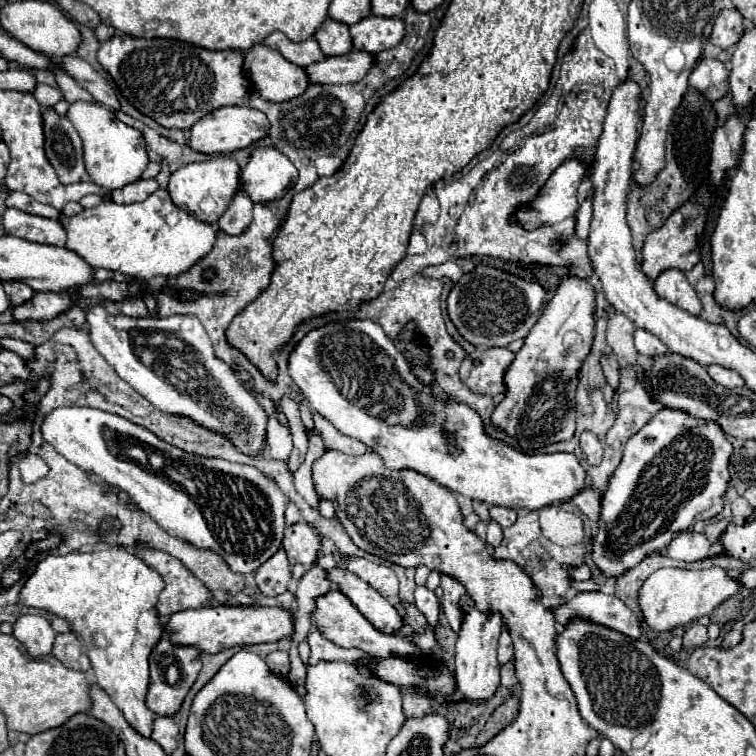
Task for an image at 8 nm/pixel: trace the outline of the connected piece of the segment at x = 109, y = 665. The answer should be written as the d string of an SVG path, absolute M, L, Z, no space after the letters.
M103 547L93 553L47 555L19 591L27 607L45 609L65 621L85 645L97 685L123 711L125 719L143 737L151 735L155 713L145 705L149 687L149 655L163 637L155 611L163 579L139 557L123 547Z

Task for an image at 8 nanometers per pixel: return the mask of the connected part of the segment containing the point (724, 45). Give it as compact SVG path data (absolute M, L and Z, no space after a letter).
M723 9L713 25L709 41L721 49L729 49L739 41L743 33L743 15L737 9Z

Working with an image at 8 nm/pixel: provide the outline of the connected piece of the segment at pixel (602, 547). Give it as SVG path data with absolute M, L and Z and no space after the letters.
M661 409L647 425L643 425L627 441L623 461L609 479L609 487L603 495L597 533L591 537L591 557L597 569L605 577L619 577L639 565L649 553L663 553L667 541L681 531L693 529L695 521L705 521L721 513L729 485L731 449L733 445L727 441L719 425L687 417L687 413L675 413L673 409Z

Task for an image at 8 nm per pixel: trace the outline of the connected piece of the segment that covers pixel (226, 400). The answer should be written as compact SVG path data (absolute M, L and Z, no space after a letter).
M105 309L87 313L89 335L97 351L157 409L189 417L193 423L223 433L231 445L245 455L259 455L267 437L267 413L243 387L235 371L215 355L213 343L203 325L193 315L171 317L111 317Z

